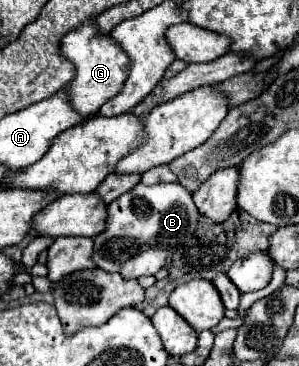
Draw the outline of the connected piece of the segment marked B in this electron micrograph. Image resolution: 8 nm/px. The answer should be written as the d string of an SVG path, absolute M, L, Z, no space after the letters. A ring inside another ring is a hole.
M178 181L176 183L160 183L160 185L136 185L130 193L124 193L116 201L108 205L110 209L110 219L108 219L108 229L100 235L94 237L94 263L96 267L104 271L116 271L124 279L138 279L142 275L156 275L172 257L174 249L180 247L186 239L194 235L196 223L198 223L198 209L192 201L192 193L186 191Z

